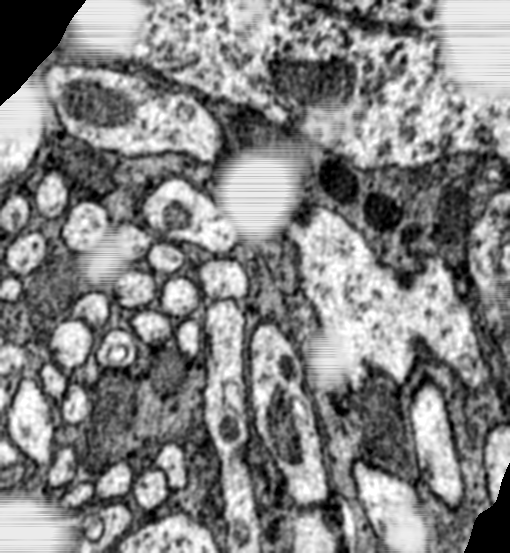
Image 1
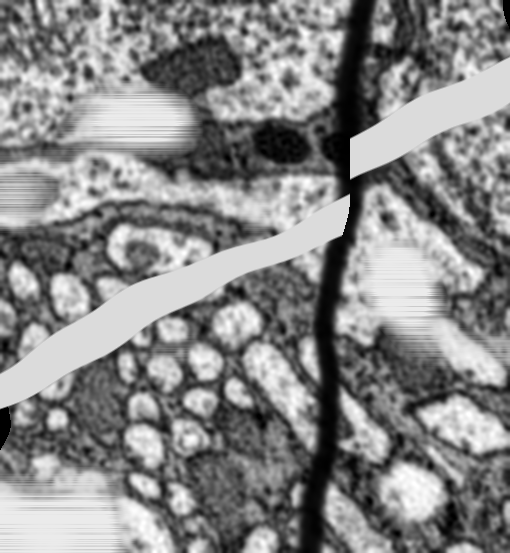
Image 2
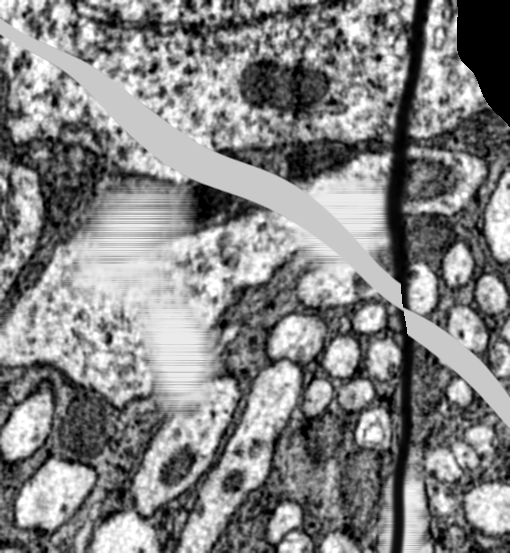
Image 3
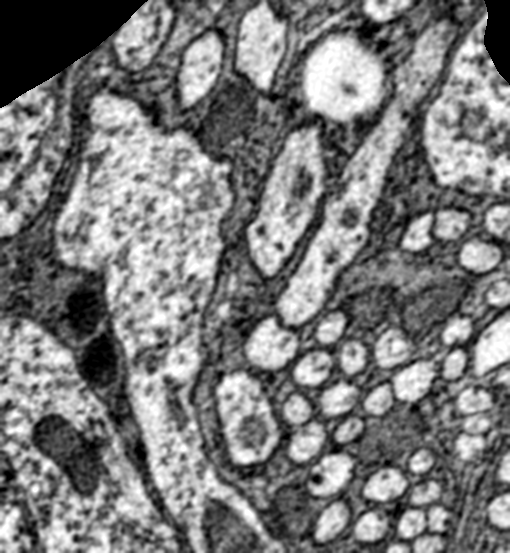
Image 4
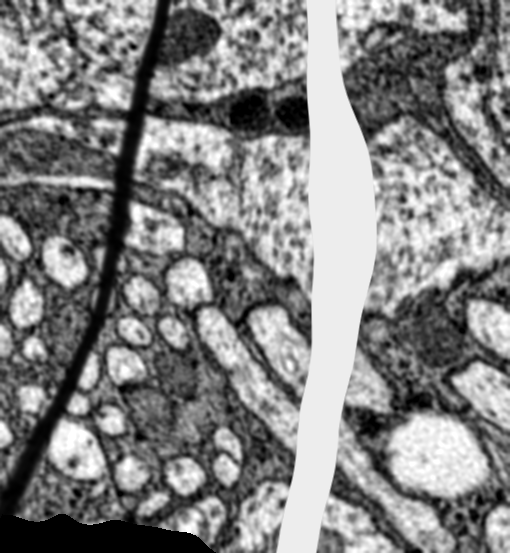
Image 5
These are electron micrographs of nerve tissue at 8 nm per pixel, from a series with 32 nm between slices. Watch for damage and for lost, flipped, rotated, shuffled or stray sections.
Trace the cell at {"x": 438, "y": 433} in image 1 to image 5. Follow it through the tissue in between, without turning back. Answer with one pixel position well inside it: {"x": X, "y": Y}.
{"x": 497, "y": 329}

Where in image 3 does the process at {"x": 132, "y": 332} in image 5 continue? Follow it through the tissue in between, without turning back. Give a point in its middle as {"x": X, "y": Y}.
{"x": 359, "y": 392}

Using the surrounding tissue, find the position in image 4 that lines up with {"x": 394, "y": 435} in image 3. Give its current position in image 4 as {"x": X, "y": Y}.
{"x": 408, "y": 360}

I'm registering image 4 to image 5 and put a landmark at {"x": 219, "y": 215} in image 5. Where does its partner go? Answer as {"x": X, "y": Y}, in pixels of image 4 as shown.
{"x": 197, "y": 348}

